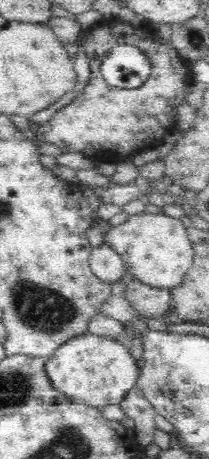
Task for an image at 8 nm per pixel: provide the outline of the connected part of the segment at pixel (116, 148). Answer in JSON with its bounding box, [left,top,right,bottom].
[34,18,191,164]

